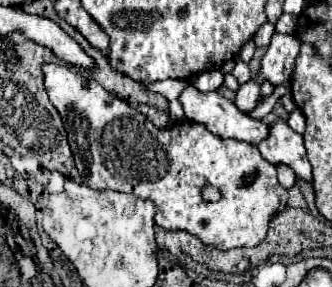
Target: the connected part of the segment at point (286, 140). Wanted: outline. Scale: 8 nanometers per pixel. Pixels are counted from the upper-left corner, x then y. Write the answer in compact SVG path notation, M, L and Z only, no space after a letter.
M275 122L271 124L271 134L267 140L259 142L257 148L263 146L261 154L267 162L271 164L287 164L293 168L297 178L313 182L311 174L311 164L307 160L307 150L303 144L303 136L291 130L285 122Z

